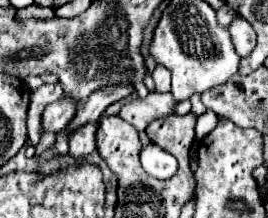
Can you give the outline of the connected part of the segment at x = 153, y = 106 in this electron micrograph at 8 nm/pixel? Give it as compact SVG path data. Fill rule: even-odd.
M151 92L147 98L139 100L131 100L129 104L125 104L119 112L119 116L133 124L139 132L143 132L147 128L147 124L153 120L153 118L165 118L169 114L175 114L175 104L177 100L173 100L171 92L167 94L157 94L157 92Z

